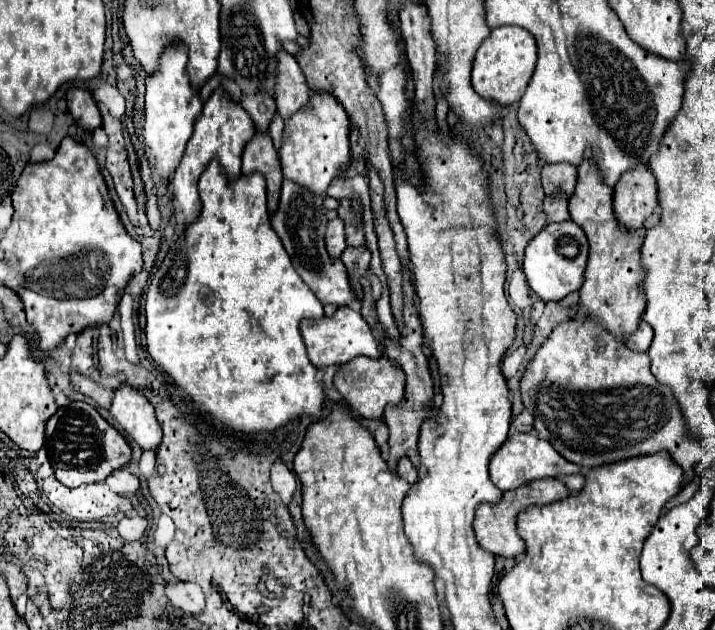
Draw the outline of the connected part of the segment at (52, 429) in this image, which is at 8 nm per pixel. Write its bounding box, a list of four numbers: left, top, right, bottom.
[45,402,131,488]

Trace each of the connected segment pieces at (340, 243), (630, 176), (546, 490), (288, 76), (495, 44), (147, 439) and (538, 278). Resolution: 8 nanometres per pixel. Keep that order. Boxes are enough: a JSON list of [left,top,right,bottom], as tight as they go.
[[325,218,345,258],[613,166,657,232],[475,480,571,558],[275,50,311,120],[471,26,537,106],[111,386,161,450],[523,222,589,302]]

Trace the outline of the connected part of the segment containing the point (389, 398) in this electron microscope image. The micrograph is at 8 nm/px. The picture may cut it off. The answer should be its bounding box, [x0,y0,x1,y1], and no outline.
[333,356,405,420]

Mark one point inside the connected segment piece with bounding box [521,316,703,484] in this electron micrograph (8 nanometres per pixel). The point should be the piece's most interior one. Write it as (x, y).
(596, 402)

